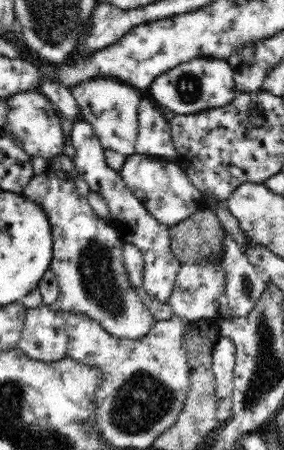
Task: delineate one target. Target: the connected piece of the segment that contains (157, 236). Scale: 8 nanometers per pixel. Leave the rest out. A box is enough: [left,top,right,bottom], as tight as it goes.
[71,118,182,302]

